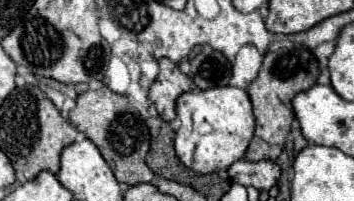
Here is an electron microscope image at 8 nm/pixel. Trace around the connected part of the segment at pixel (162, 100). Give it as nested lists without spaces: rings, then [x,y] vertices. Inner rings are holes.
[[[159,59],[159,77],[149,89],[149,101],[155,105],[161,119],[175,119],[175,101],[181,93],[193,91],[195,83],[169,59]],[[189,81],[189,83],[187,83]]]

